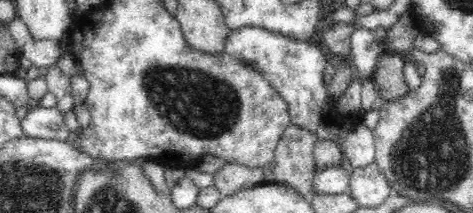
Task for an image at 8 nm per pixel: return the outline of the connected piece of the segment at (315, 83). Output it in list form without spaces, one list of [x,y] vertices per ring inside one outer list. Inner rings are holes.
[[[242,26],[227,33],[224,51],[237,61],[258,70],[262,77],[268,80],[275,93],[287,103],[292,125],[302,128],[303,131],[315,133],[320,141],[335,141],[353,168],[366,167],[375,162],[374,130],[364,124],[358,115],[347,117],[336,108],[337,102],[329,96],[324,84],[326,55],[313,39],[306,40],[283,33],[274,33],[273,30],[267,30],[261,26]]]

